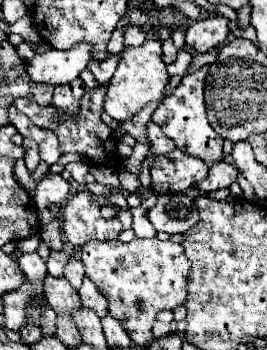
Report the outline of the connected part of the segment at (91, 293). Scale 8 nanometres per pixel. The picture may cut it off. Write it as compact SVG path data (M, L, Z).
M89 277L83 279L83 285L79 287L79 295L81 295L81 303L89 309L93 309L99 317L105 317L107 315L107 303L105 303L105 297L101 295L101 291L97 289L95 283L91 283Z

